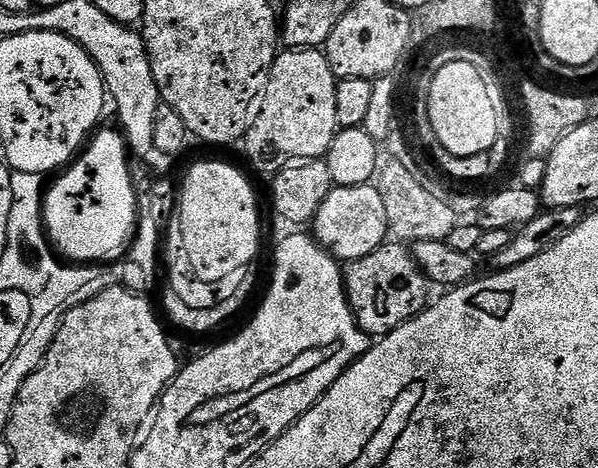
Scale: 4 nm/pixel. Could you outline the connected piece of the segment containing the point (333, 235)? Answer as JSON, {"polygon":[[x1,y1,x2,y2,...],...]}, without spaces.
{"polygon":[[376,185,333,186,332,191,322,201,310,227,316,242,331,251,333,259,337,261,366,257,383,247,390,235,386,205,382,205,380,189]]}

